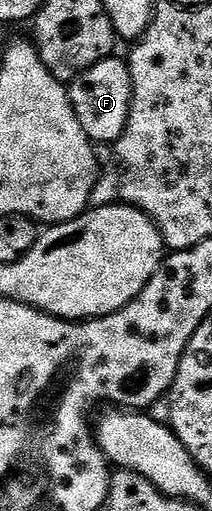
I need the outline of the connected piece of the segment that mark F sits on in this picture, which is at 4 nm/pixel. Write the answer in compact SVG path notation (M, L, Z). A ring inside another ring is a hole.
M119 55L105 58L70 82L69 92L77 119L81 119L81 127L85 127L92 142L118 141L125 131L131 110L131 76L126 60L122 56L119 58Z

